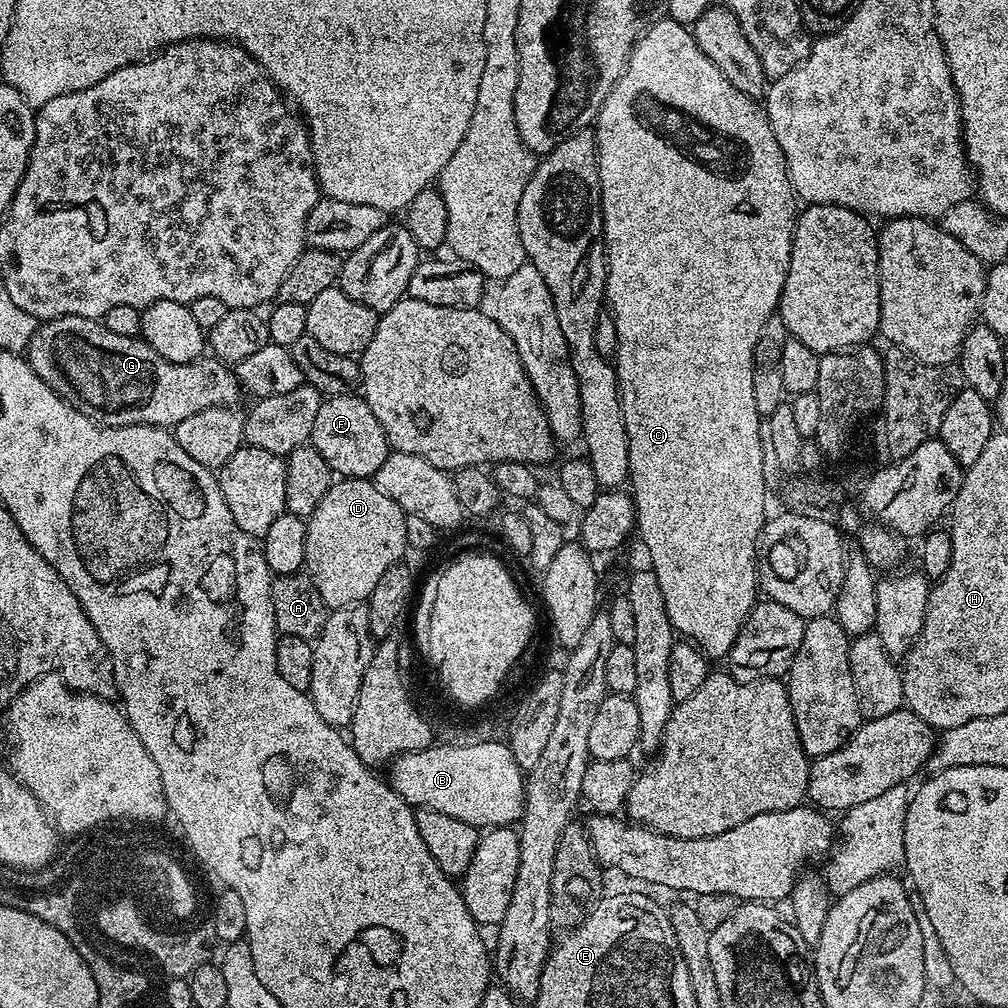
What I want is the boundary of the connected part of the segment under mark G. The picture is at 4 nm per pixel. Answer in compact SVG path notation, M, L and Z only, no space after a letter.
M63 316L57 320L43 321L30 338L26 349L28 365L70 406L77 408L105 428L149 424L159 428L175 429L178 422L198 414L202 410L235 405L242 396L242 385L235 371L222 360L201 358L189 364L175 364L158 354L142 338L126 338L106 330L100 320L81 316Z

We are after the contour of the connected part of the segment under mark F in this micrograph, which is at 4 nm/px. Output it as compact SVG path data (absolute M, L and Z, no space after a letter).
M363 395L329 396L321 399L318 418L314 418L311 447L326 458L333 473L340 478L367 480L375 477L378 466L386 462L390 445L382 430L382 422L374 418L374 410L364 400Z

